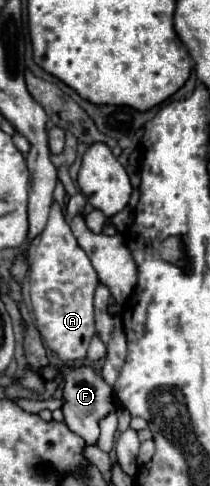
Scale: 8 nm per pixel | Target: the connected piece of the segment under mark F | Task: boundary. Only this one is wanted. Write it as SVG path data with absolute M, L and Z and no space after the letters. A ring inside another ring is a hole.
M81 366L81 368L59 368L63 372L63 380L65 380L65 406L63 406L63 416L65 416L65 424L69 426L69 430L73 430L75 434L79 434L87 444L95 444L99 438L99 426L97 422L107 416L111 410L115 410L115 398L113 398L113 388L101 378L101 374L97 374L91 366Z

